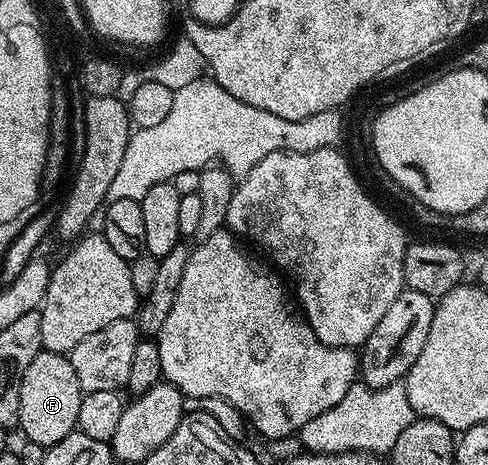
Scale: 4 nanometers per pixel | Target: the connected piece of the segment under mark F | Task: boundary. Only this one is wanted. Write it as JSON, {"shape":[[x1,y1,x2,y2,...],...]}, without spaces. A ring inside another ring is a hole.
{"shape":[[41,349,38,357,26,365,26,373,22,373,22,413,20,414,19,430,24,431,23,438,30,443,37,443,44,448,54,446,62,437,77,430,78,405,82,405,86,392,78,385,78,377,74,374,74,365,67,355,59,355,53,351]]}

